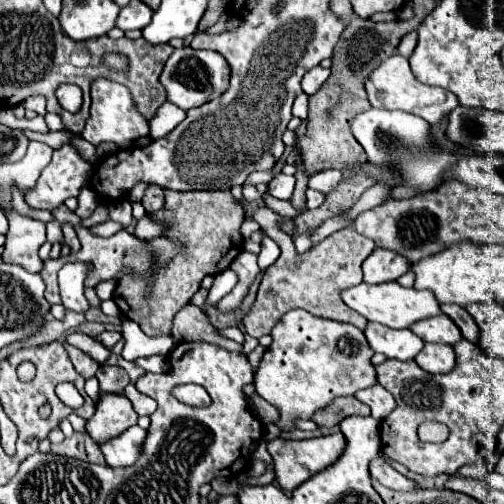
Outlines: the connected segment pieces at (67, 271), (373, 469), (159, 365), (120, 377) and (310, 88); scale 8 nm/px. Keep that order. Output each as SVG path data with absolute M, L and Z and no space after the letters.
M71 262L65 264L59 272L59 290L63 306L75 312L85 312L89 308L89 302L85 298L85 286L83 280L87 276L87 264L85 262Z
M375 458L369 464L369 472L373 478L377 478L383 486L391 488L391 490L401 490L401 492L409 492L409 490L417 490L417 486L405 478L403 474L399 474L385 458Z
M149 356L149 358L139 358L135 362L145 372L167 372L169 370L169 360L165 356Z
M109 364L99 366L97 380L99 380L101 392L113 392L113 394L123 394L125 386L129 384L127 372L119 366L109 366Z
M315 66L315 68L311 68L305 76L303 76L303 80L301 80L301 88L303 88L303 92L305 94L315 94L323 84L325 84L325 80L329 78L329 70L325 70L325 68L321 68L321 66Z

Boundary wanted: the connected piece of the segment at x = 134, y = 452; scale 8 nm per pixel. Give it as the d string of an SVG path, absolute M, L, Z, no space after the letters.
M131 426L123 434L113 436L105 444L101 444L99 448L101 448L103 456L105 456L107 466L113 466L113 468L133 466L137 456L139 456L139 452L141 452L145 436L147 436L147 432L143 428Z

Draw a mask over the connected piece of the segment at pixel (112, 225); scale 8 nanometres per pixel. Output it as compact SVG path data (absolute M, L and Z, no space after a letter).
M107 220L107 222L103 222L103 224L97 224L97 226L93 226L91 230L97 234L97 236L113 236L117 230L121 230L123 226L119 224L119 222L113 222L113 220Z

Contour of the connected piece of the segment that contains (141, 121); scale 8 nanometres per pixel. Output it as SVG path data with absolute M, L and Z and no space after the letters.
M95 78L91 82L91 116L81 136L93 146L99 146L103 142L113 142L115 146L123 148L147 134L149 134L149 120L135 108L135 102L127 92L127 88L107 78Z

